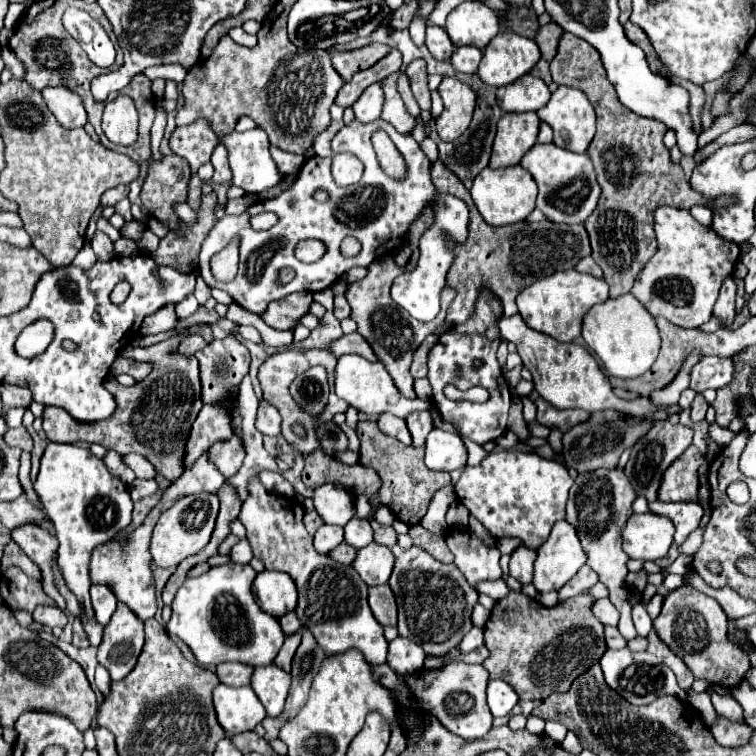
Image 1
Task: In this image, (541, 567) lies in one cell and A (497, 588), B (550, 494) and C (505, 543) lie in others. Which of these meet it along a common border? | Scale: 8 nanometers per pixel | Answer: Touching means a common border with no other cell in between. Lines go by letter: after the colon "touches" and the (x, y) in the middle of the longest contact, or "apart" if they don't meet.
A: apart
B: touches (549, 533)
C: apart

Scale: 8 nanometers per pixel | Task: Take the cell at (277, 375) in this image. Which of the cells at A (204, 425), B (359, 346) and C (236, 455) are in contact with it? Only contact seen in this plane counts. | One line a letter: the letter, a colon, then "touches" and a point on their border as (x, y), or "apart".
A: apart
B: touches (331, 352)
C: apart

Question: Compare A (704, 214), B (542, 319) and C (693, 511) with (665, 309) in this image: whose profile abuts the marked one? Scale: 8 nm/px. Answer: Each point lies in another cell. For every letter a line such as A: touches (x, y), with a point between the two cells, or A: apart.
A: touches (697, 220)
B: apart
C: apart

